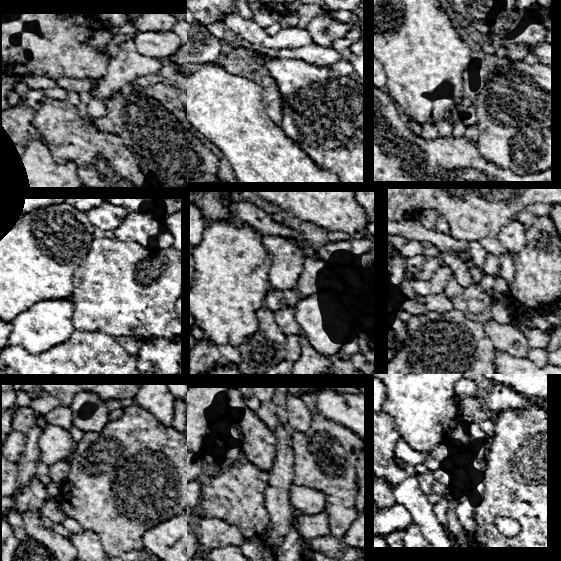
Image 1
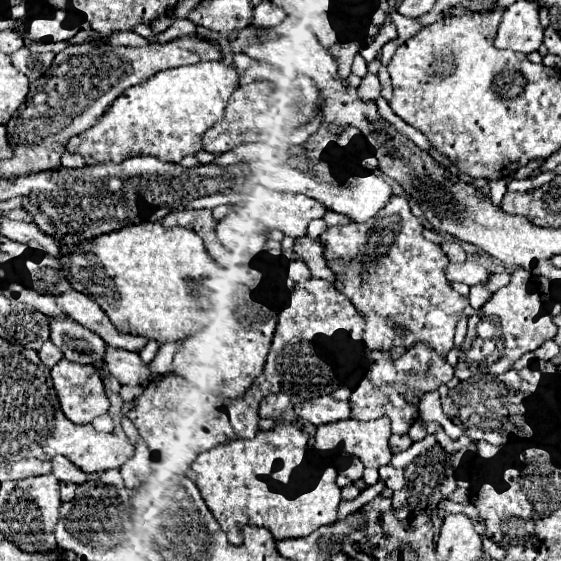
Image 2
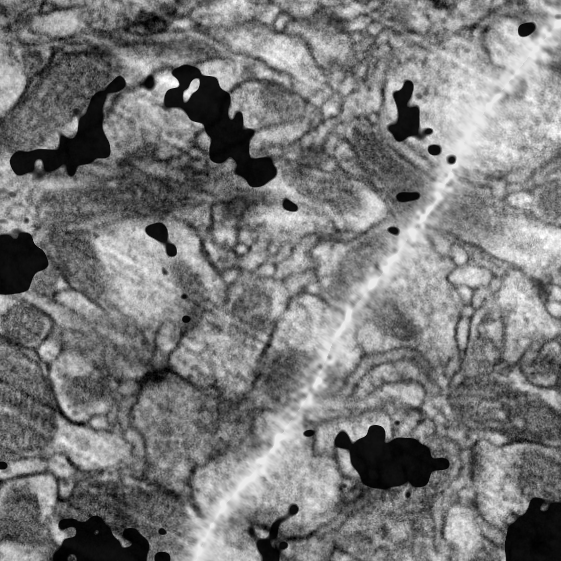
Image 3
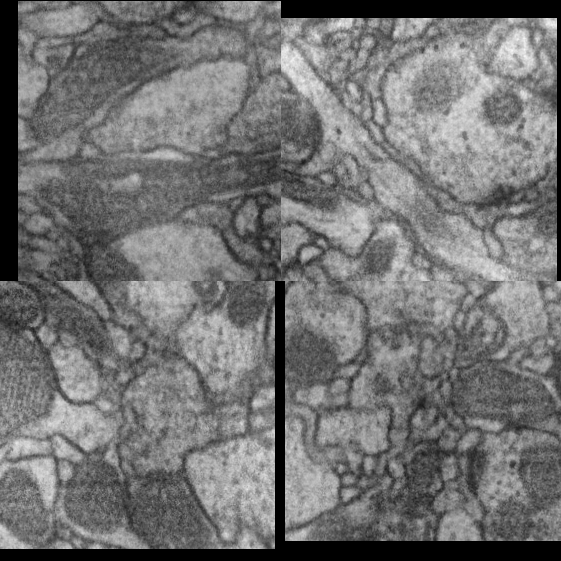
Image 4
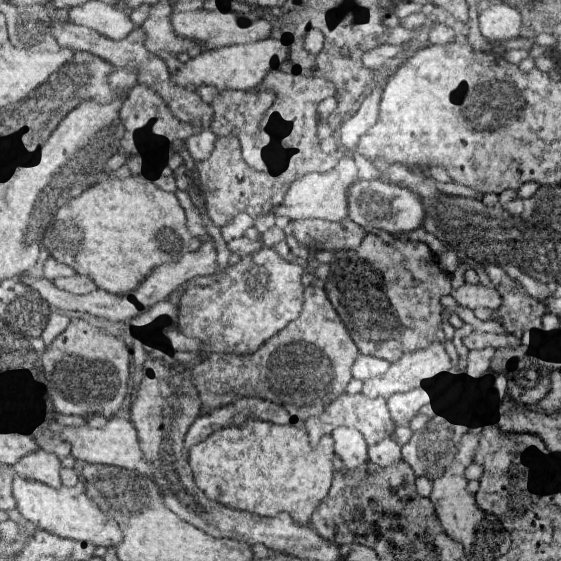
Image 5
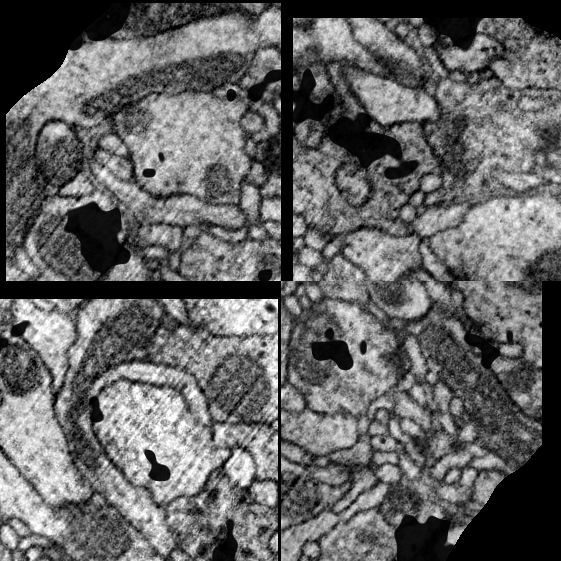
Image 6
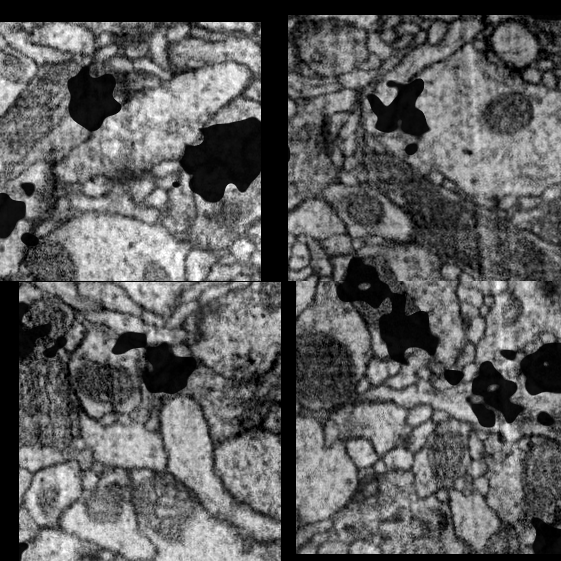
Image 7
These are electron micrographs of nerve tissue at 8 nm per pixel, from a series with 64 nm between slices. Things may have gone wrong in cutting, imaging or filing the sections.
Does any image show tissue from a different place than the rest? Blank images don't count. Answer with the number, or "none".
1

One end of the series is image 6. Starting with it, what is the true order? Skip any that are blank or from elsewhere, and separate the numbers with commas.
6, 5, 7, 3, 2, 4

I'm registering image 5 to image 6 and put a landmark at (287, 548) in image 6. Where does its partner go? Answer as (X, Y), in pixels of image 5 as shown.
(457, 483)

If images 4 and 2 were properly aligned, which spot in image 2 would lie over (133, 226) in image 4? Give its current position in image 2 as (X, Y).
(113, 234)

